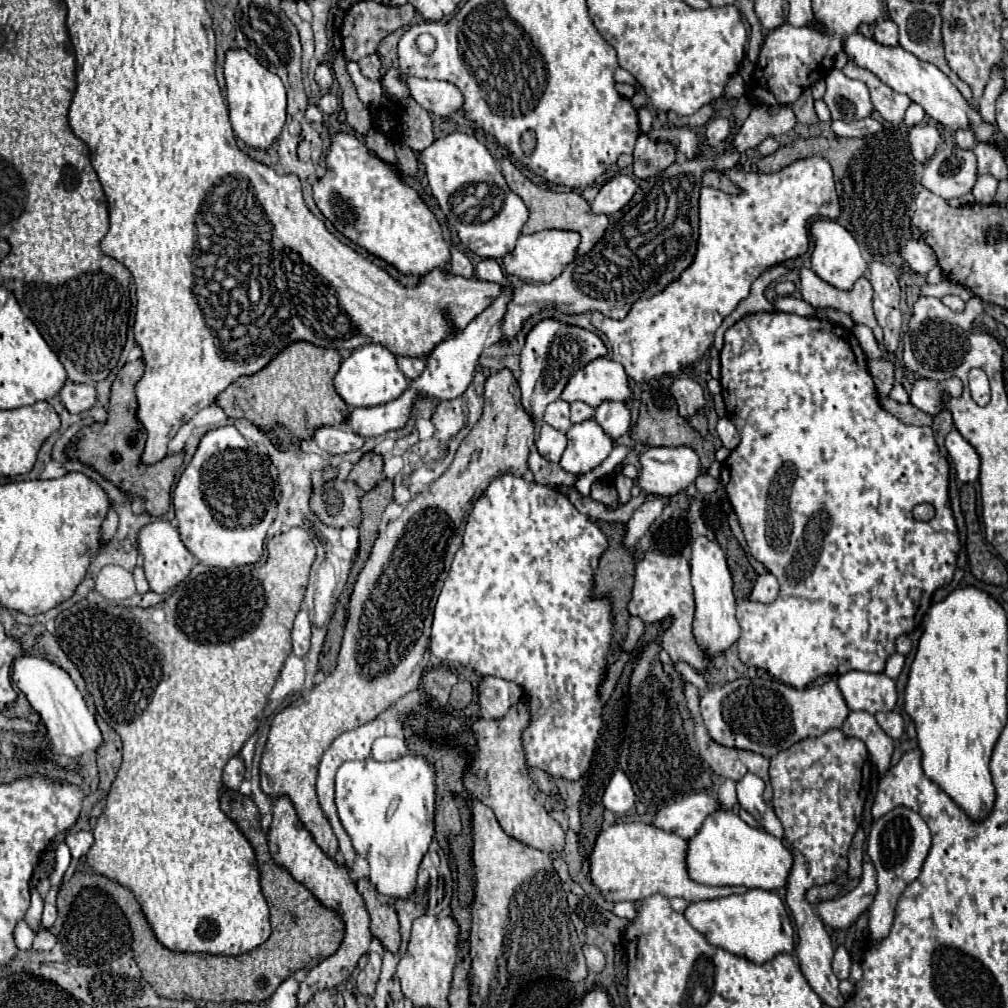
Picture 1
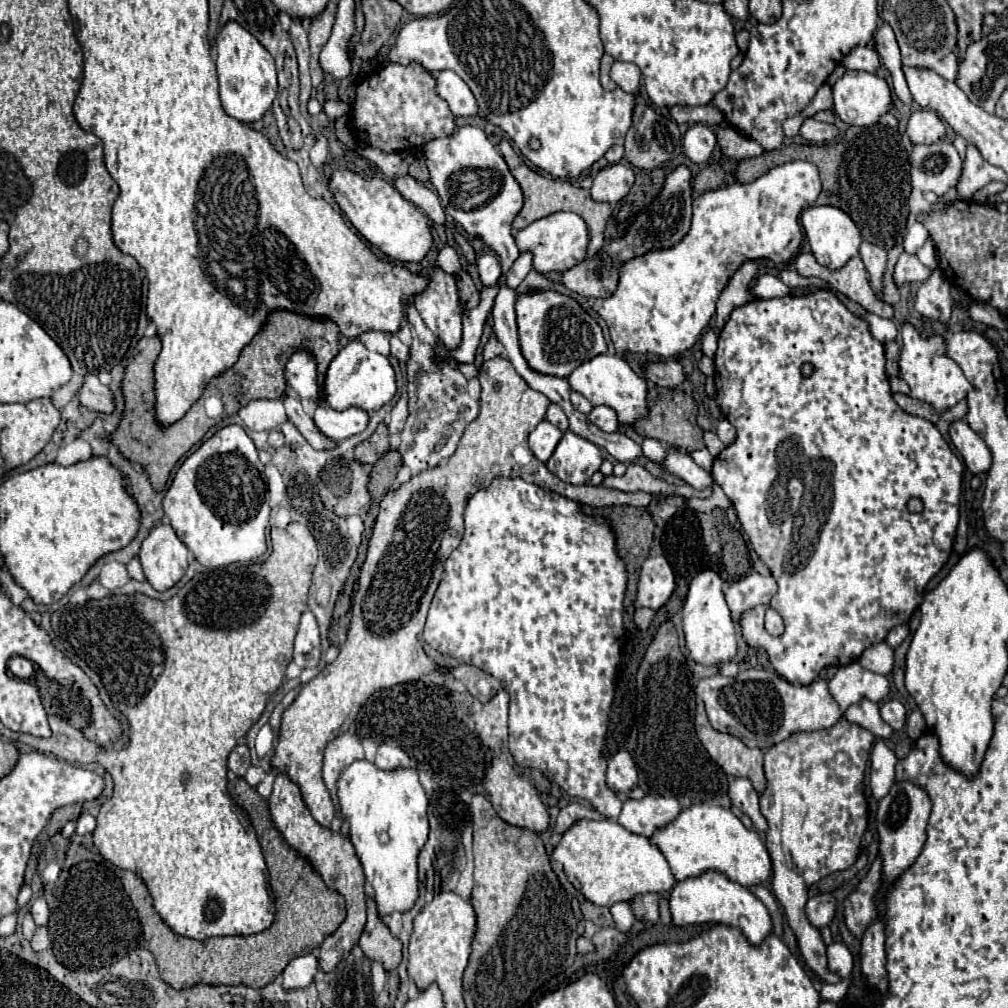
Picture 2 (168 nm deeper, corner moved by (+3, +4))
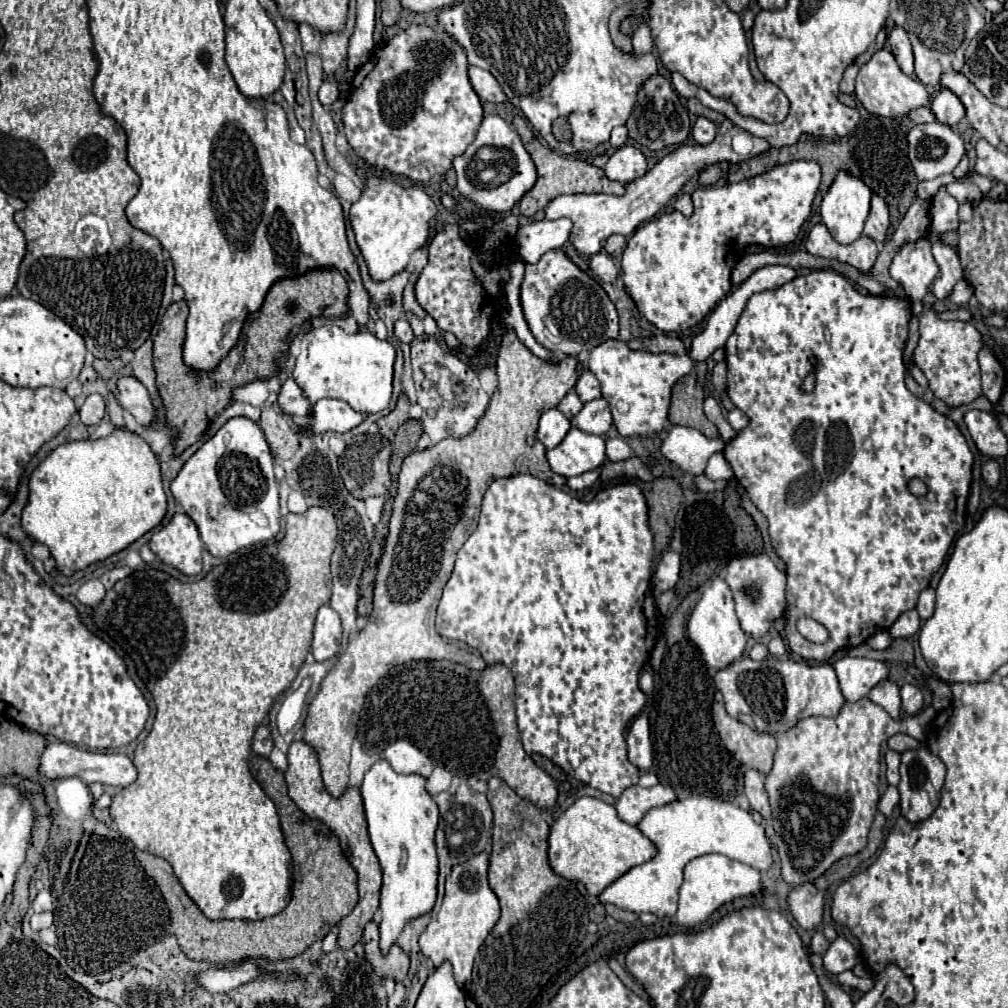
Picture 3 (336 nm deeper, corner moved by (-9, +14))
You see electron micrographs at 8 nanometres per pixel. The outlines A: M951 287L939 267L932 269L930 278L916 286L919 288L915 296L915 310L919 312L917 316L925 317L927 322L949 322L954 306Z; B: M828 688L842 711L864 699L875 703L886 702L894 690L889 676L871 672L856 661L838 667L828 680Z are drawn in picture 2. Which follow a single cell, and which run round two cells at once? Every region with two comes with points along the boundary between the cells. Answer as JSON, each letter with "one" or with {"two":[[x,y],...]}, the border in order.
{"A":"one","B":"one"}

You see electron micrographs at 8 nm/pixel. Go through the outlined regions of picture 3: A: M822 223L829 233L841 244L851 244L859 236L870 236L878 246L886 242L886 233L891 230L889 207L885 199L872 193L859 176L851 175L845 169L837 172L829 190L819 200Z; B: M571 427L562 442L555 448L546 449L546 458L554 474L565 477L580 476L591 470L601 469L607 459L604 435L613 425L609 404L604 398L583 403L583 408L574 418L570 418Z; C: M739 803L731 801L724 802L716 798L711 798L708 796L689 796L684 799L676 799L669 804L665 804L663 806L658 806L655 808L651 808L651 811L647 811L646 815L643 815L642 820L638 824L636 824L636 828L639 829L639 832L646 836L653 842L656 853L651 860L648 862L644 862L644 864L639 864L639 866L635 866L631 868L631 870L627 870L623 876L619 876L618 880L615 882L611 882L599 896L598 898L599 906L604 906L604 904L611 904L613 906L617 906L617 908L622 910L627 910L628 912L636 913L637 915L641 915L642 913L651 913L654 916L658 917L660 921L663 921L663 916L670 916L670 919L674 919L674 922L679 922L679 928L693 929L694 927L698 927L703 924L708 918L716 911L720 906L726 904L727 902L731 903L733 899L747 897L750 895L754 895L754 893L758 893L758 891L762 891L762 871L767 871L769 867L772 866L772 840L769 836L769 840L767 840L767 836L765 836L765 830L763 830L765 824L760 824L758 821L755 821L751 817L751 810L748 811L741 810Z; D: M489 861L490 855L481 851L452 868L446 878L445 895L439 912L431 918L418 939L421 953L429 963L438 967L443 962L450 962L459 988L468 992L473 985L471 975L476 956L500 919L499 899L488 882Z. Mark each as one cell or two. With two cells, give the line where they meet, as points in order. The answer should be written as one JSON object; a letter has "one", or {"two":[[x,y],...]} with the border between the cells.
{"A":{"two":[[872,193],[870,195],[868,214],[863,225],[862,231],[864,233]]},"B":{"two":[[572,427],[578,427],[588,433],[603,436]]},"C":{"two":[[761,871],[720,853],[706,853],[691,859],[682,869],[674,918]]},"D":"one"}

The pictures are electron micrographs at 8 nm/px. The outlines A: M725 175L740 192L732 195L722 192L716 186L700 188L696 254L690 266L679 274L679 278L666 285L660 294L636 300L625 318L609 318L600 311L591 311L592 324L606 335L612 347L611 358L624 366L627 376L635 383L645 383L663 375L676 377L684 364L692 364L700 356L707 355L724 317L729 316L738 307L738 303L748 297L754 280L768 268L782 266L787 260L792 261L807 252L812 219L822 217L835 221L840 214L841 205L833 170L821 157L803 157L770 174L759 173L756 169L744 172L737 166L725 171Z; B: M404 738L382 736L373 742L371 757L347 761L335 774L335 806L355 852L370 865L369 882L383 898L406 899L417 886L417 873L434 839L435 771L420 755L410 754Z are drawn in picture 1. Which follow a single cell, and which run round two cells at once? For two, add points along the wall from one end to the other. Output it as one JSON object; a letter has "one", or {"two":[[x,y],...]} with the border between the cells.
{"A":"one","B":{"two":[[409,754],[401,755],[390,761],[378,761],[371,757]]}}

